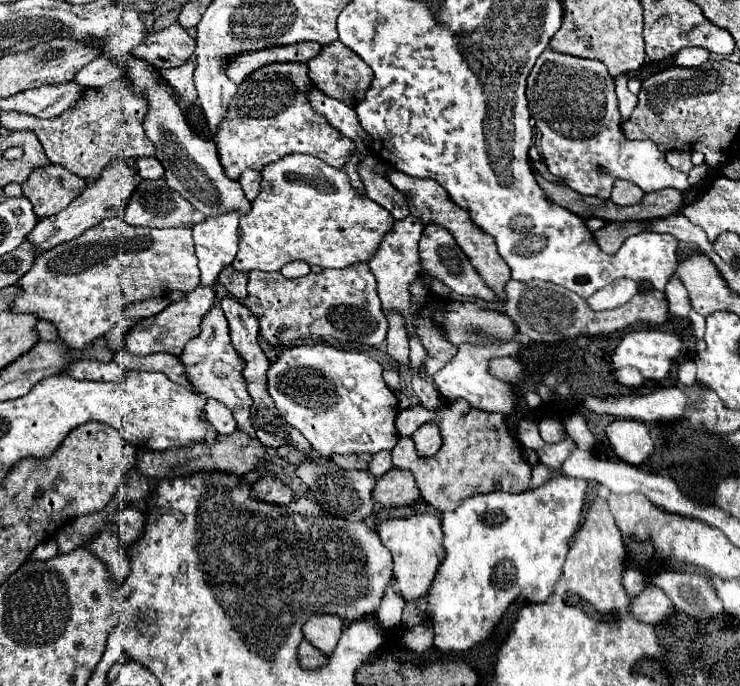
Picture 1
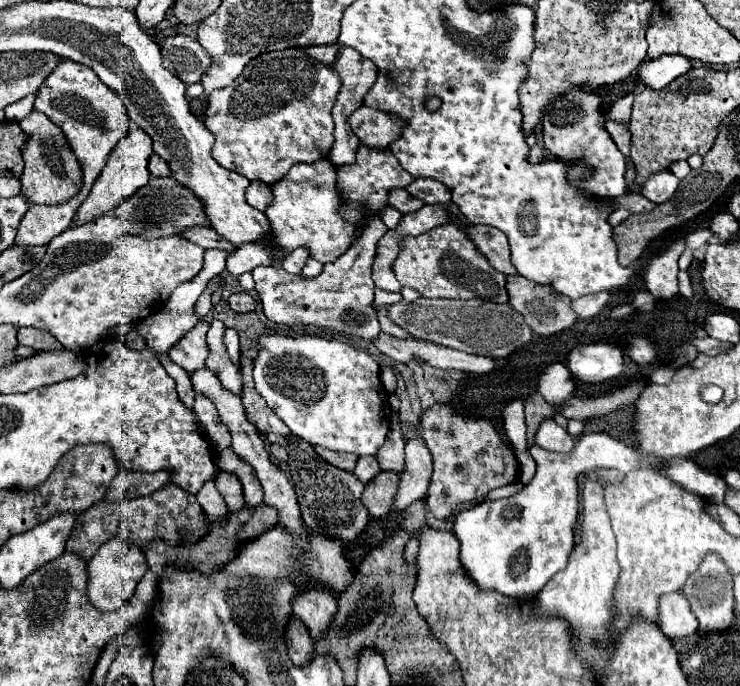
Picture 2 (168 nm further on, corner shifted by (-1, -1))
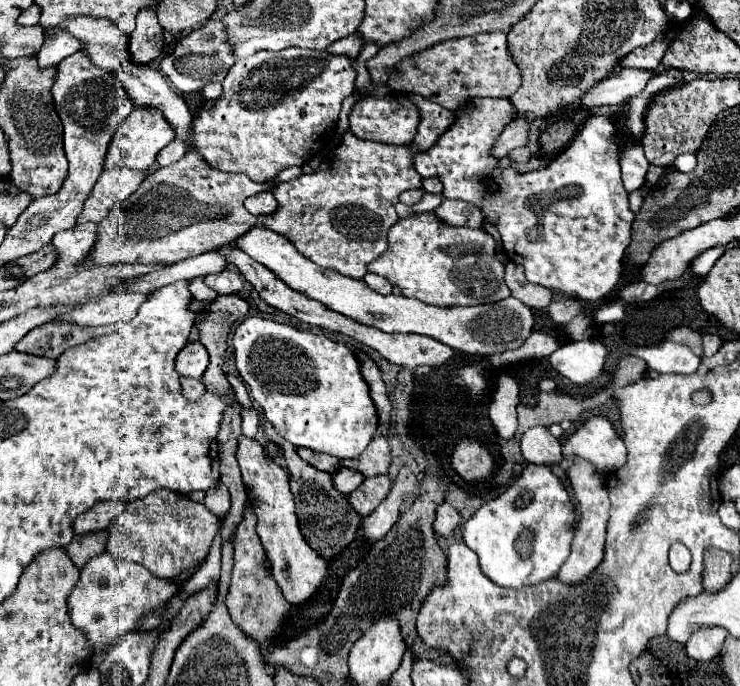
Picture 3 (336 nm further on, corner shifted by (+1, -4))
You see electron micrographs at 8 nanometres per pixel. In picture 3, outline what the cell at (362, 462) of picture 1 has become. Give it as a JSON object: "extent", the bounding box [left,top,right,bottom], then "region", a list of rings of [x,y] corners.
{"extent":[298,448,342,474],"region":[[[298,448],[298,454],[304,458],[304,460],[310,460],[312,466],[316,466],[318,470],[326,470],[326,472],[332,472],[336,474],[340,470],[340,464],[342,460],[338,460],[338,456],[330,456],[330,454],[320,454],[320,452],[310,452],[306,448]]]}

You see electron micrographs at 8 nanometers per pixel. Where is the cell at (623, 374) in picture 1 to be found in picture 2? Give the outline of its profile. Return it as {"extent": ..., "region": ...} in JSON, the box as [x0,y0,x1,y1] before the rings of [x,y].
{"extent":[566,343,624,383],"region":[[[590,343],[574,347],[566,367],[584,383],[602,383],[624,371],[624,359],[620,347],[614,343]]]}

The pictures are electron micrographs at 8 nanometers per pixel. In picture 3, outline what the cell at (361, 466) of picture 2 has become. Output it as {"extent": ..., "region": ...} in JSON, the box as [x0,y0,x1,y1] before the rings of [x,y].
{"extent":[334,468,364,494],"region":[[[342,468],[338,474],[334,474],[334,486],[342,494],[354,492],[358,488],[358,484],[362,484],[362,480],[364,480],[364,476],[360,472],[350,470],[350,468]]]}

